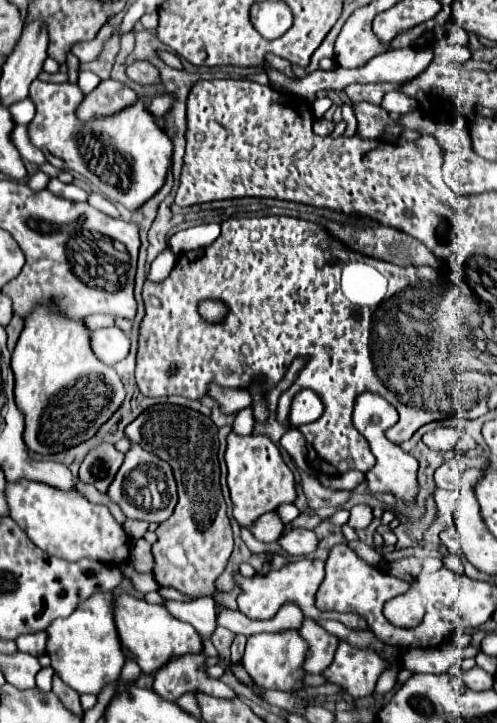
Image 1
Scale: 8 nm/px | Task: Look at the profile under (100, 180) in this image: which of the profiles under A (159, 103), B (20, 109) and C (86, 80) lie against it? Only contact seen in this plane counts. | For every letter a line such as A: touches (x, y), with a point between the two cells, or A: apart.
A: touches (149, 111)
B: touches (34, 107)
C: touches (80, 90)

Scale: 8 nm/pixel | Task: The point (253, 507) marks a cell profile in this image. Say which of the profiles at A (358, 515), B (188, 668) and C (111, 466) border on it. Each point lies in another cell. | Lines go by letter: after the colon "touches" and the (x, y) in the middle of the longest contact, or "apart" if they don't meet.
A: apart
B: apart
C: apart

